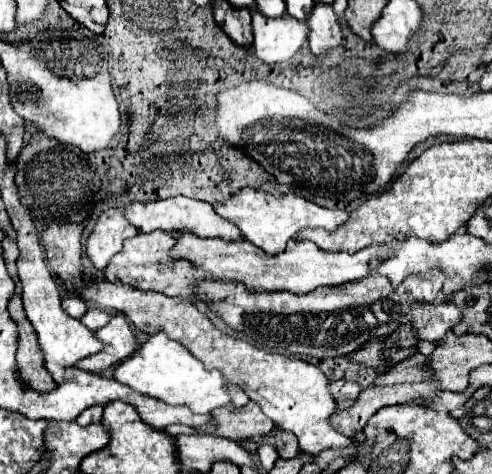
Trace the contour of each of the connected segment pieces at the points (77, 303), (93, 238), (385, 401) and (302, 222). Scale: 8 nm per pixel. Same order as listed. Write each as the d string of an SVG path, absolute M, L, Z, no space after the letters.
M65 297L63 301L61 301L61 305L63 305L63 309L65 309L65 313L69 313L71 317L75 317L75 319L79 319L85 311L87 311L87 307L85 307L85 301L83 299L79 299L79 297Z
M123 207L107 209L99 217L93 233L89 235L87 255L97 269L105 269L109 259L121 251L123 241L139 233L137 227L133 227L125 215L127 215L127 209Z
M437 381L403 383L393 387L369 387L363 389L353 407L333 415L333 427L347 437L355 437L363 431L367 421L387 405L399 405L415 399L435 399L441 393Z
M243 189L243 191L235 193L229 201L215 205L215 211L221 217L233 221L241 229L241 233L247 241L261 247L269 255L283 253L285 243L289 239L293 239L297 233L301 233L303 229L321 227L327 231L335 231L349 219L347 211L333 211L333 209L319 207L319 205L315 205L315 203L303 199L301 195L295 195L295 193L269 195L265 191L255 191L255 189Z

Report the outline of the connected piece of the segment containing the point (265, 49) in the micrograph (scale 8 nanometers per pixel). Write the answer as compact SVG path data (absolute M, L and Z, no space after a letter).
M253 9L253 51L263 63L289 61L299 53L307 39L307 25L293 21L293 17L265 19L257 9Z

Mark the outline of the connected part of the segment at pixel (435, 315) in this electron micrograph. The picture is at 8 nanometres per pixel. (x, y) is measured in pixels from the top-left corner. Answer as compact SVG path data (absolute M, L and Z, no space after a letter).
M435 303L413 307L413 327L417 329L417 337L423 341L439 341L457 321L461 313L455 305Z

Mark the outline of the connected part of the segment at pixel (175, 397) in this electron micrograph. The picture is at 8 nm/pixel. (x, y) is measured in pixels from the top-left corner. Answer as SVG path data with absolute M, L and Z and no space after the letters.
M165 333L149 337L139 351L125 359L115 369L115 379L137 389L139 393L147 393L149 397L157 397L171 405L189 405L193 413L211 413L217 407L231 405L231 395L223 373L217 369L205 369L205 365L197 357L193 357L189 349L185 349L179 341L171 339Z

